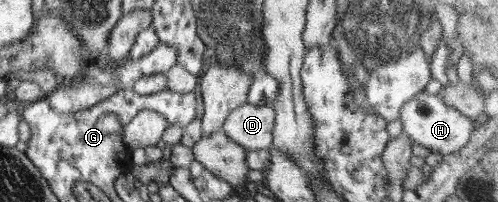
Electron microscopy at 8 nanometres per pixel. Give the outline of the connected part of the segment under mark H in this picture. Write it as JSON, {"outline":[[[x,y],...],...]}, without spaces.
{"outline":[[[426,91],[416,94],[412,100],[408,100],[406,104],[402,105],[399,119],[402,123],[403,132],[414,143],[421,144],[431,152],[442,155],[465,151],[477,125],[454,107],[444,104],[441,95],[430,95]]]}

